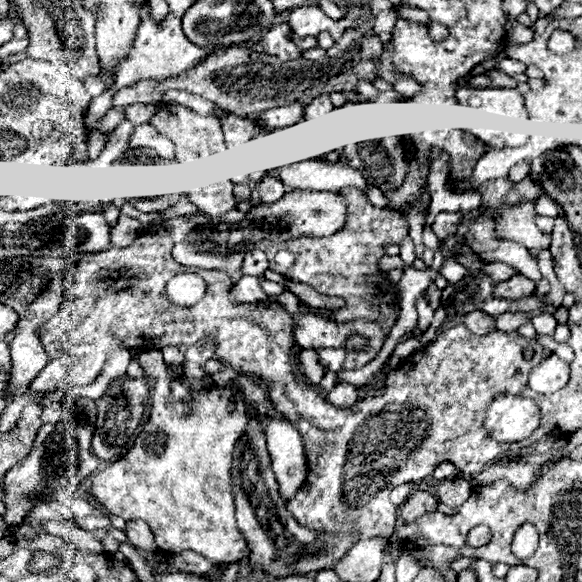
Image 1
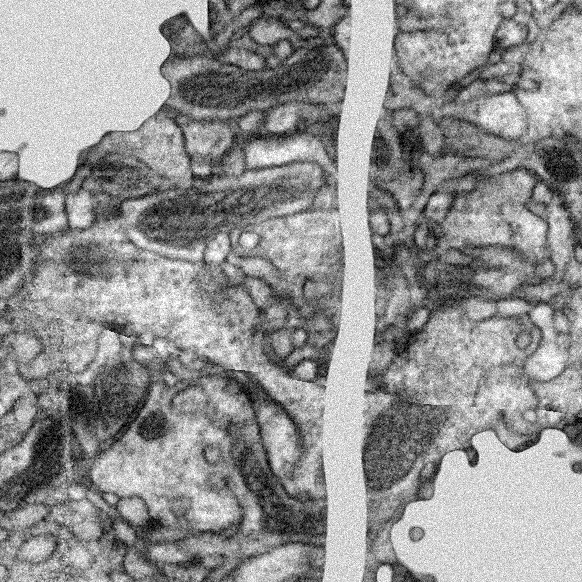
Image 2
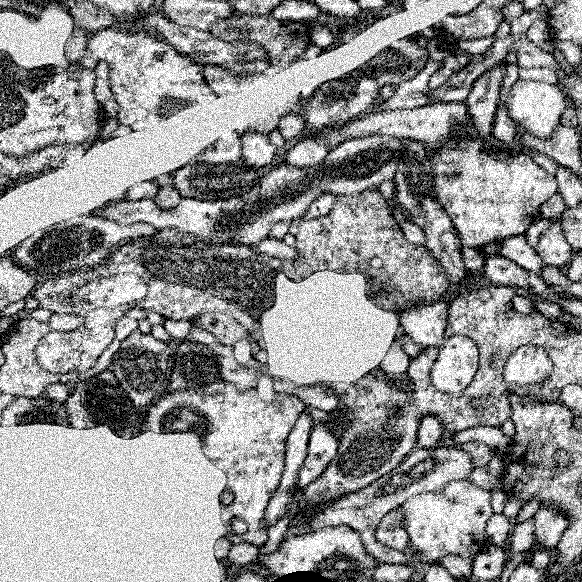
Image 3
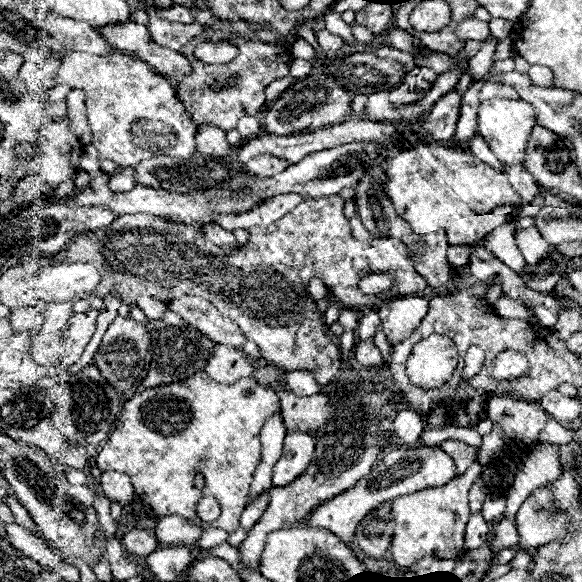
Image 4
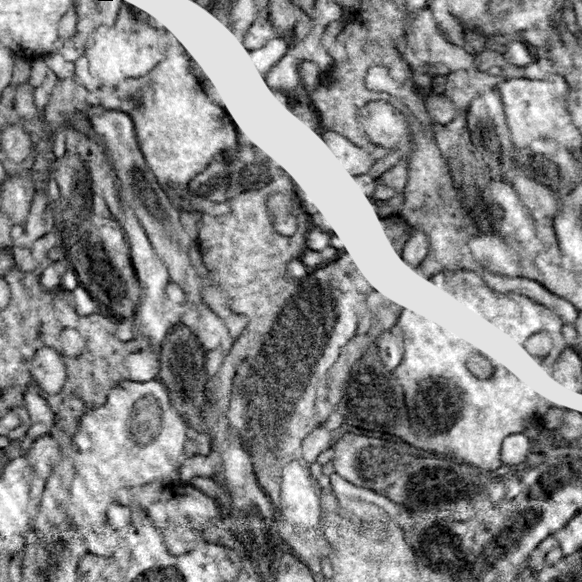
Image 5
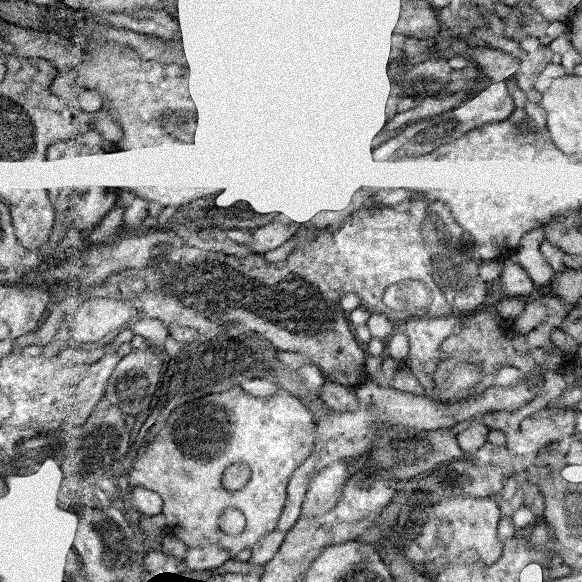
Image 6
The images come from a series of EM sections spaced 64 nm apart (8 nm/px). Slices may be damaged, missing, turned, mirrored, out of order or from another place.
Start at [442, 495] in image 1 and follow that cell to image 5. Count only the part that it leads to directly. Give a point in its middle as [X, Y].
[468, 82]

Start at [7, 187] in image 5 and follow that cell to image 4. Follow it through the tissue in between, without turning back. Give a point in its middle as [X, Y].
[380, 18]

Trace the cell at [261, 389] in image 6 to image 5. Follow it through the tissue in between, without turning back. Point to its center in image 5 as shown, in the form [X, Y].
[390, 348]

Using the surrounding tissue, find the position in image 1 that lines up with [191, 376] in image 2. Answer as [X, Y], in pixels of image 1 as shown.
[196, 383]

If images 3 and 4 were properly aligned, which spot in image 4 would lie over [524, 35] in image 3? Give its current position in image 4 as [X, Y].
[491, 55]

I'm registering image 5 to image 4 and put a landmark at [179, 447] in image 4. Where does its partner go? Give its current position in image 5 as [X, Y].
[468, 393]

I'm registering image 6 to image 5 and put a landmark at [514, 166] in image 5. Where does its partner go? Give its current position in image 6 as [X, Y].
[410, 504]

